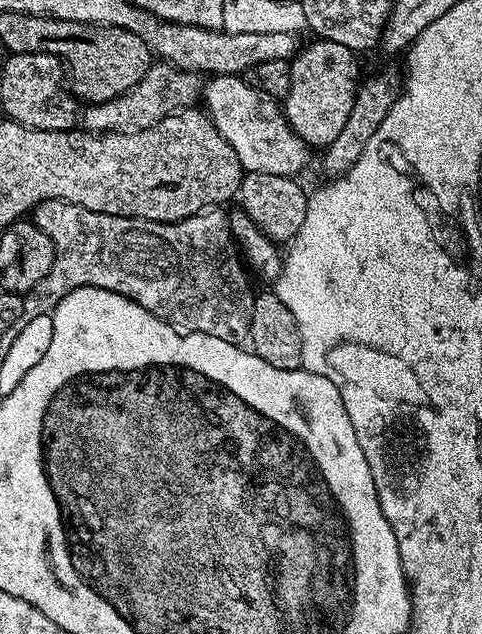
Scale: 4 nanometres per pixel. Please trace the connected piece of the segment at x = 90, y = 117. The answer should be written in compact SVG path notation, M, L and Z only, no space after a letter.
M159 60L147 69L145 76L141 76L141 80L133 88L129 88L129 92L109 102L84 105L81 110L81 126L84 131L93 134L141 132L148 130L150 126L156 126L161 119L168 118L170 114L194 107L200 98L201 78L198 73L179 70L170 62Z

